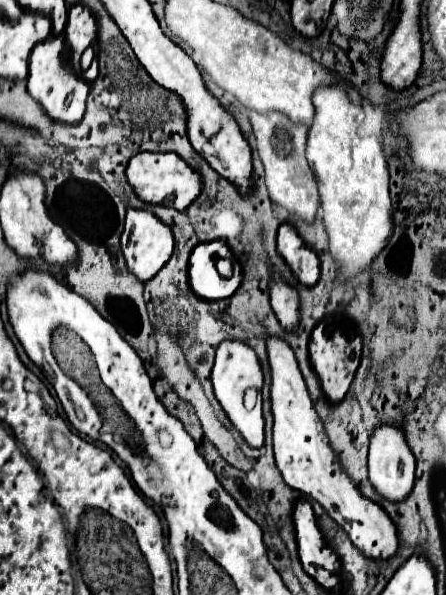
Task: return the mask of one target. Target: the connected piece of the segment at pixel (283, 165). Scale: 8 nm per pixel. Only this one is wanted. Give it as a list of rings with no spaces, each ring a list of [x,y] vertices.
[[[249,111],[249,119],[257,139],[257,151],[265,167],[265,181],[271,199],[279,201],[279,205],[283,205],[287,211],[297,213],[307,223],[311,223],[317,211],[317,181],[305,159],[307,127],[303,123],[293,123],[291,119],[287,119],[287,115],[277,111]]]

